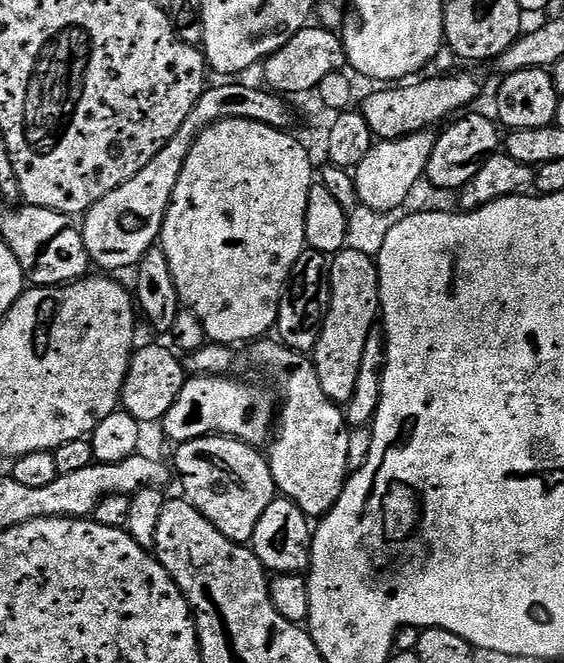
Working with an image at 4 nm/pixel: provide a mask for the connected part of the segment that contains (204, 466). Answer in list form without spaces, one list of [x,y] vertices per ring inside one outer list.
[[[219,434],[176,444],[174,450],[174,472],[180,475],[183,499],[195,506],[223,536],[235,544],[247,545],[254,526],[258,526],[258,518],[262,518],[266,506],[278,496],[267,455],[245,440]]]

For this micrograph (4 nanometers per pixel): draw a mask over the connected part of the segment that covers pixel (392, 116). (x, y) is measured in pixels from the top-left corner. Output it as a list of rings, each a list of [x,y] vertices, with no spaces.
[[[460,72],[457,76],[436,76],[433,80],[419,80],[404,82],[399,86],[384,86],[381,92],[372,92],[365,98],[362,111],[377,141],[401,139],[415,132],[435,129],[435,124],[443,125],[461,110],[472,106],[467,104],[474,103],[480,96],[480,80],[468,72]]]

